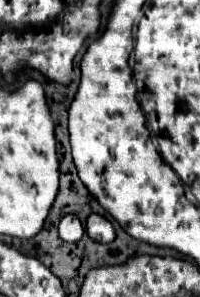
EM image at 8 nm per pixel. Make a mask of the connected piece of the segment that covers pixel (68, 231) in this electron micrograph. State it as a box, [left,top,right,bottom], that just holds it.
[59,215,83,243]

